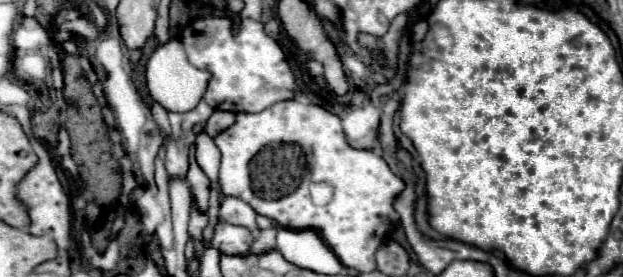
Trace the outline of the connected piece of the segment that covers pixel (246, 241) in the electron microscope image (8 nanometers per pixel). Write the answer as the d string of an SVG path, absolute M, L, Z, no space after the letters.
M218 222L214 230L212 248L226 254L246 254L252 244L252 232L244 226L234 226L228 222Z

